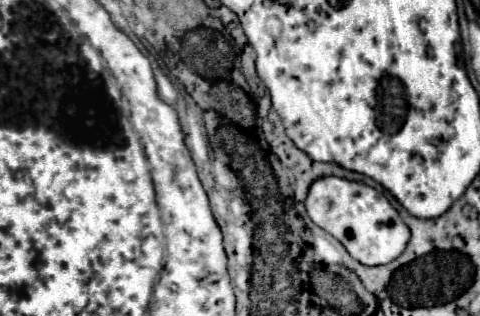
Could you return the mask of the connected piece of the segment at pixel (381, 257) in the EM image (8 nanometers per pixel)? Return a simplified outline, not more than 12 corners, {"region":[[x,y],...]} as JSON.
{"region":[[321,177],[313,223],[363,265],[391,263],[409,227],[373,187]]}

